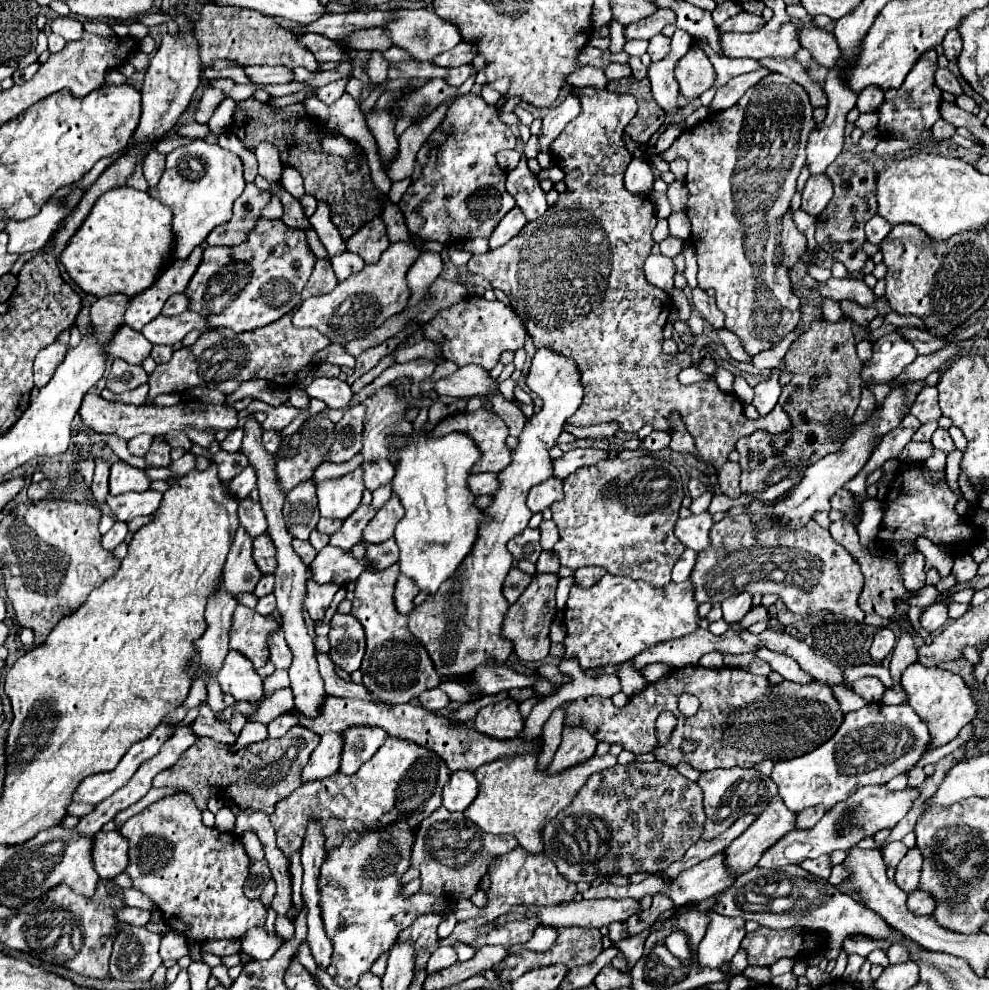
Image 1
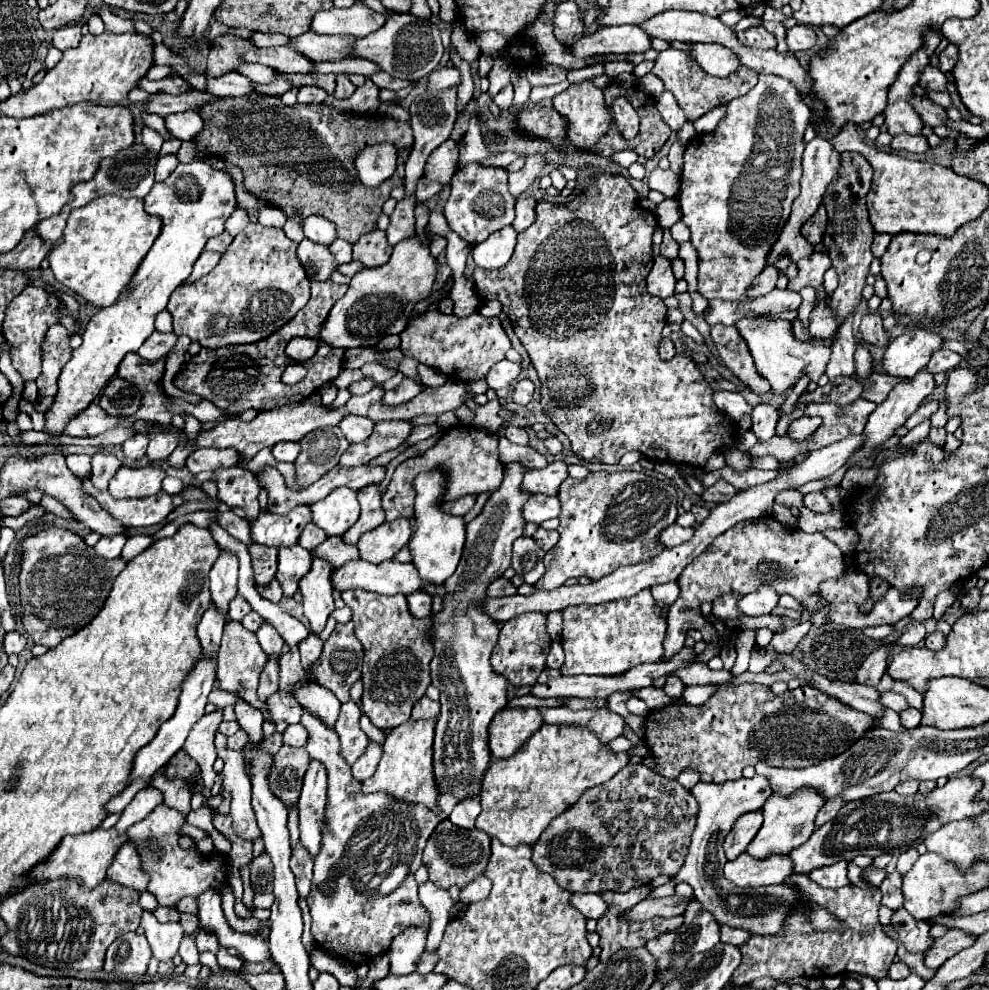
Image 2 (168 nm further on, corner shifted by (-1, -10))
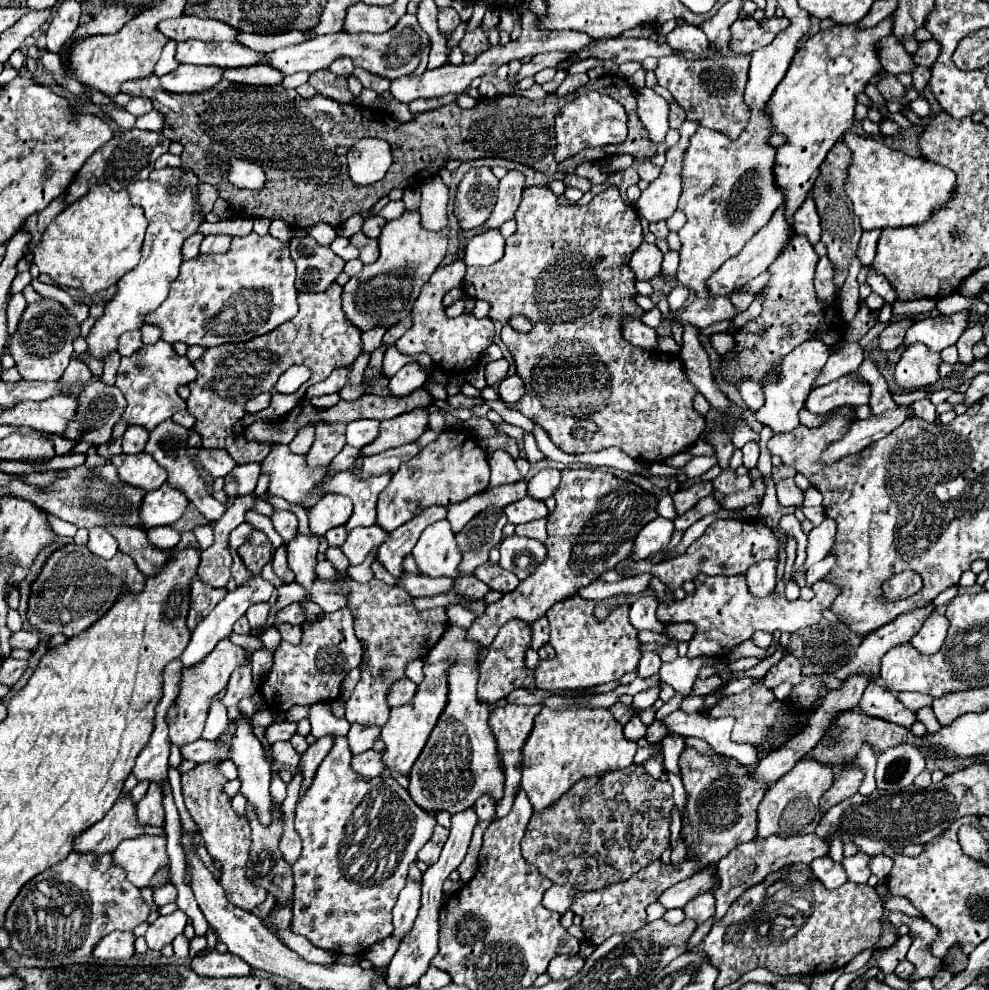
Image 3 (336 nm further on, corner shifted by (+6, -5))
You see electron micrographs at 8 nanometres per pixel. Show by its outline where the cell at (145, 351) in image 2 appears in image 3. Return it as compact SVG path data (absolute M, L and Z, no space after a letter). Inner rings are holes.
M133 330L133 332L125 332L121 338L119 338L119 354L121 356L131 356L133 352L137 352L139 348L143 346L141 342L141 330Z

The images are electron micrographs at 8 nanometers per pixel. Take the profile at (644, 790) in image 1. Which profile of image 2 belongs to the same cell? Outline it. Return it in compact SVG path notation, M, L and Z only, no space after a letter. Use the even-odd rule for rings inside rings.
M628 765L608 783L586 791L564 815L558 815L532 847L532 861L570 893L630 891L650 883L658 875L676 875L688 853L690 833L698 815L698 803L678 781L666 779L646 765Z

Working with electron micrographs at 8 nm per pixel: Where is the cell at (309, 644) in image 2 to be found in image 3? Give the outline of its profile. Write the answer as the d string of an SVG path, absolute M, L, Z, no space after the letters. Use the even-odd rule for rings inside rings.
M281 624L279 632L283 636L285 642L291 642L297 646L297 642L301 642L301 626L289 626L289 624Z

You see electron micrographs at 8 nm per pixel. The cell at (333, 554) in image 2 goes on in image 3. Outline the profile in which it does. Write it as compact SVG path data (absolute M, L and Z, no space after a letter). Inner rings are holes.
M341 526L341 528L331 528L331 530L325 534L325 538L327 538L329 546L337 546L337 548L339 548L339 546L345 542L347 532L345 532L343 526Z

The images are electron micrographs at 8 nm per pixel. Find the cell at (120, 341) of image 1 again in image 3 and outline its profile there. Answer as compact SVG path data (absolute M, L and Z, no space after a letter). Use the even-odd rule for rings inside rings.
M163 340L151 346L143 346L141 350L137 350L137 354L129 358L121 358L115 386L121 388L127 398L127 410L123 414L123 420L127 420L129 424L143 426L147 432L151 432L157 424L171 418L175 412L185 410L185 400L181 400L177 388L195 380L195 376L197 372L191 362L185 356L177 356L173 348Z

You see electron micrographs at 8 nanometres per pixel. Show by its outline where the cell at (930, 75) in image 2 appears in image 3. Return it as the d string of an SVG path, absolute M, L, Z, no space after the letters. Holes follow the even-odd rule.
M889 36L879 42L879 56L883 70L891 74L903 74L903 72L911 74L915 70L913 56L895 40L895 36Z

